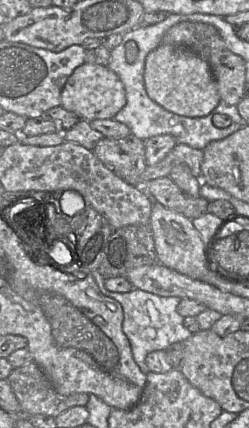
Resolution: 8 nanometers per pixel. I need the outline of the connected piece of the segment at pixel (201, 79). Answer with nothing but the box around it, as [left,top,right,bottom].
[144,43,221,116]

